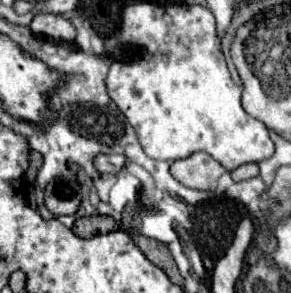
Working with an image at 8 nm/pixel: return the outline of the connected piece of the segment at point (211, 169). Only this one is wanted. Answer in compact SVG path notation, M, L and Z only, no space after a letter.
M196 152L184 160L174 160L170 164L170 174L178 182L198 190L214 190L218 178L224 172L226 170L206 152Z

